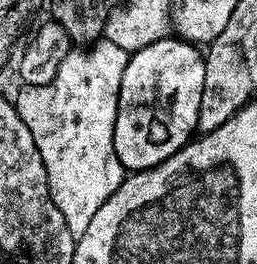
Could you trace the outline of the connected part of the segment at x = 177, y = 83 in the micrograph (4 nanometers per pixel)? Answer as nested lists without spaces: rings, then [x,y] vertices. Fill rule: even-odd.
[[[181,37],[161,39],[131,54],[124,81],[120,81],[114,126],[114,155],[127,172],[155,167],[191,142],[198,125],[205,68],[203,52]]]

